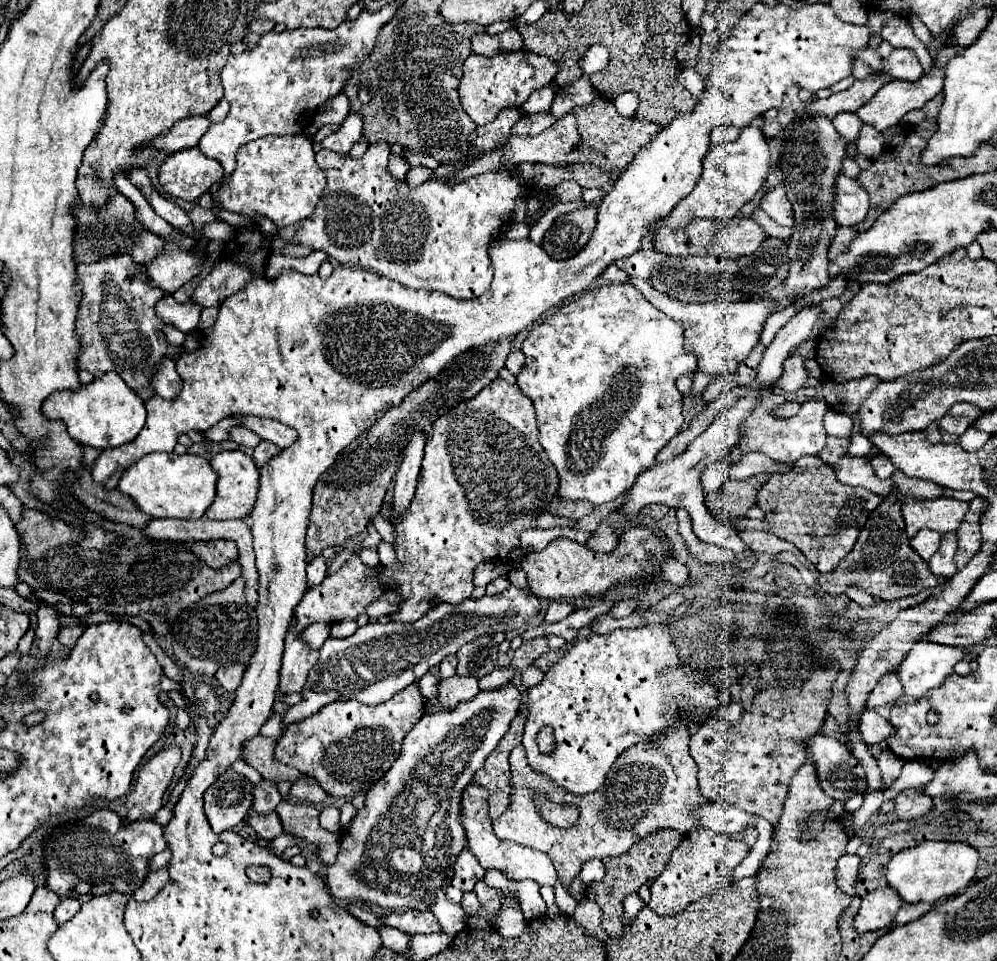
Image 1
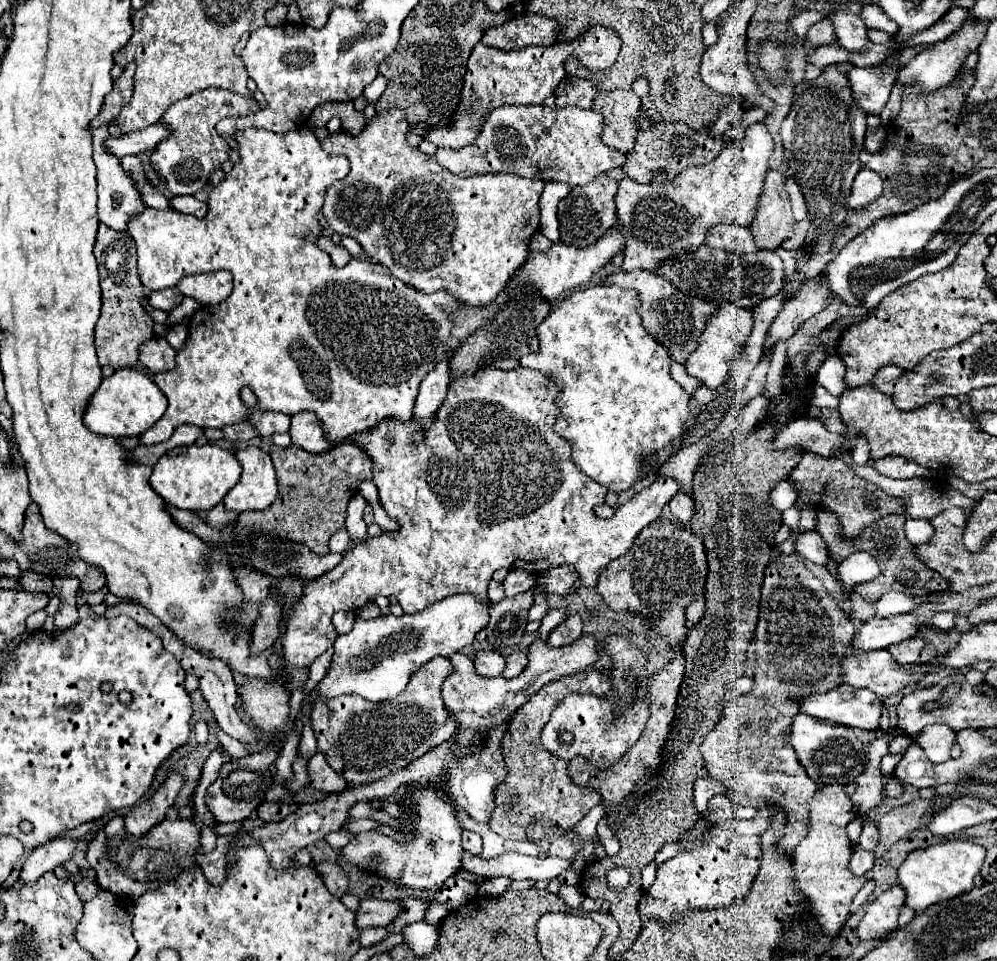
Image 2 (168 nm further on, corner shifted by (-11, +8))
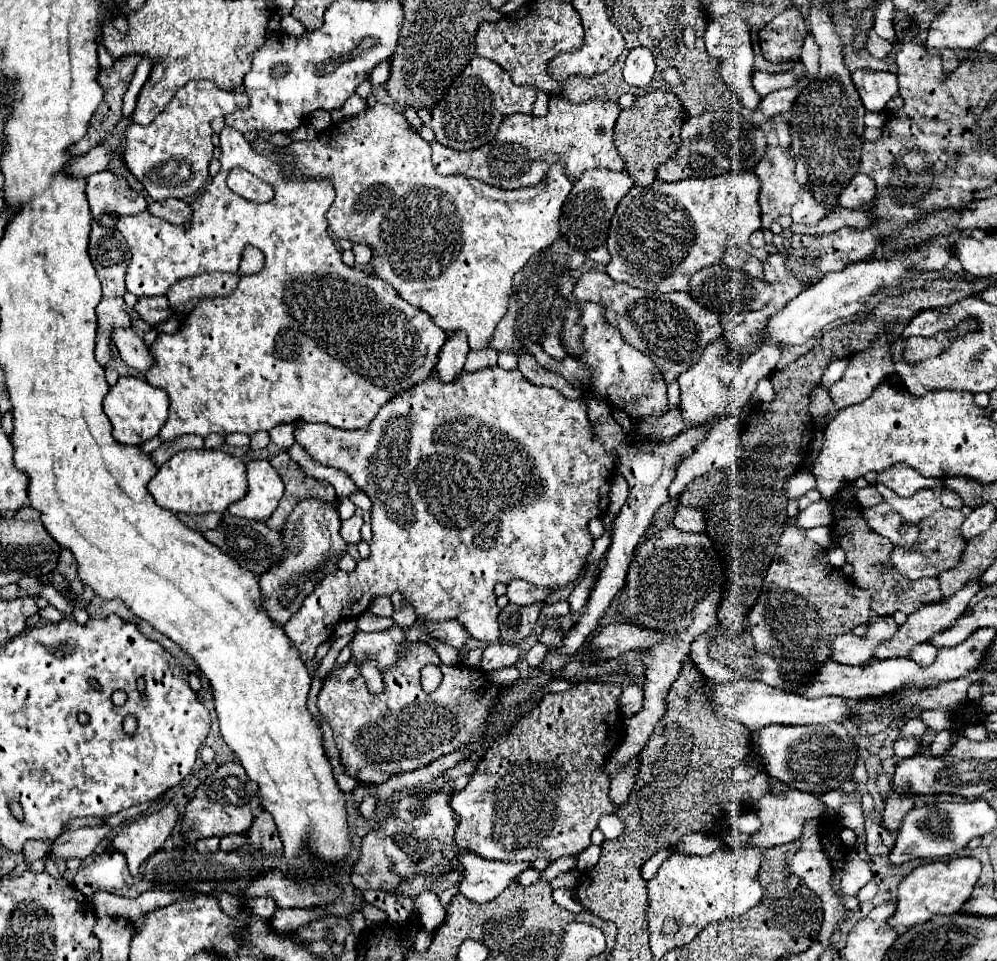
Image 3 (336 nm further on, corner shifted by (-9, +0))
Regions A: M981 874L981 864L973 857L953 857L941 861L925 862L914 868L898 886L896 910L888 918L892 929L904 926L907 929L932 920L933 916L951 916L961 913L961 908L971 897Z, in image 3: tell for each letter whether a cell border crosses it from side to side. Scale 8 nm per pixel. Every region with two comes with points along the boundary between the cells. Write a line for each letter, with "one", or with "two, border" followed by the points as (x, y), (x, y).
A: one

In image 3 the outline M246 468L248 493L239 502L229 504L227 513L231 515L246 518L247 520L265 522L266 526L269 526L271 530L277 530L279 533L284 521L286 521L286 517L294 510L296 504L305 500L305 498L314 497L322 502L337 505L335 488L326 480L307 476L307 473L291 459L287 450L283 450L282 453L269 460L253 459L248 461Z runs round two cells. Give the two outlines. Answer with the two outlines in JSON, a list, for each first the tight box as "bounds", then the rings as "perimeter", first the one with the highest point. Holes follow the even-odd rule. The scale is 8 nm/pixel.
[{"bounds":[265,450,337,533],"perimeter":[[[287,450],[269,459],[270,465],[276,469],[280,478],[284,481],[285,491],[280,499],[279,506],[272,513],[271,518],[265,522],[271,530],[279,533],[286,517],[294,510],[296,504],[305,498],[314,497],[322,502],[337,505],[337,492],[326,480],[319,480],[307,476]]]},{"bounds":[227,460,285,522],"perimeter":[[[251,460],[246,463],[248,493],[242,500],[229,504],[227,513],[254,520],[267,522],[279,506],[285,491],[284,481],[269,460]]]}]

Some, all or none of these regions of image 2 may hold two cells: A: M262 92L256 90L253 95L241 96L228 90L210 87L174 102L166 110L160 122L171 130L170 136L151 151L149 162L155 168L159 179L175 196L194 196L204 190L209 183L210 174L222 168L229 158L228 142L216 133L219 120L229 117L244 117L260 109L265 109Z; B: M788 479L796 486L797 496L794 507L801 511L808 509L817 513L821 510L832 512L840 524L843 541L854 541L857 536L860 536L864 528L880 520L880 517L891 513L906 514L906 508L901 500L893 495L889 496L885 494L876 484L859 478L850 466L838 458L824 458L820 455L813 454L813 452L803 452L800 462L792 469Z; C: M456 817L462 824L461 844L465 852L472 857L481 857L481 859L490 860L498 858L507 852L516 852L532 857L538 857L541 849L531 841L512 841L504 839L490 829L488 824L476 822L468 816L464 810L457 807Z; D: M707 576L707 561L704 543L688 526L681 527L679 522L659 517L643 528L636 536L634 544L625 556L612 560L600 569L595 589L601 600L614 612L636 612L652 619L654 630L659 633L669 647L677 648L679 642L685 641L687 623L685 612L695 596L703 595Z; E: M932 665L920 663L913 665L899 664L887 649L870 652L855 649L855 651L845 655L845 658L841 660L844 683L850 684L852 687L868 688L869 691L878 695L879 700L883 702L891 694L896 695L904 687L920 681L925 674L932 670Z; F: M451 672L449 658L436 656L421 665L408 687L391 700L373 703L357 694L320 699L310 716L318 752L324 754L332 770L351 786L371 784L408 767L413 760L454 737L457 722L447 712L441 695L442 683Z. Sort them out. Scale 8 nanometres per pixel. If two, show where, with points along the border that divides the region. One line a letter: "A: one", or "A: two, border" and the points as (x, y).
A: one
B: one
C: two, border (463, 829), (475, 831), (480, 836), (482, 841), (481, 856)
D: one
E: one
F: one

